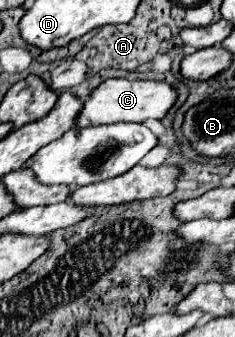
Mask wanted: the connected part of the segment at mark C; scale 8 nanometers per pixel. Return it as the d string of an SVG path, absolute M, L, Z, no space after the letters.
M113 78L103 82L97 90L93 90L91 98L85 102L77 126L101 126L111 122L145 122L149 118L165 118L171 106L175 104L179 92L169 82L161 80L125 80L125 78Z

